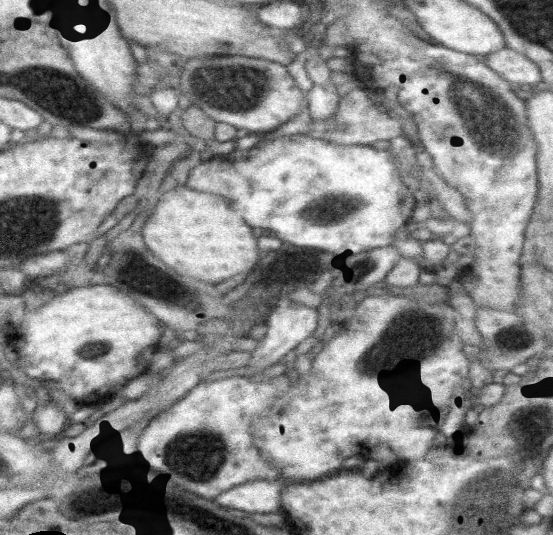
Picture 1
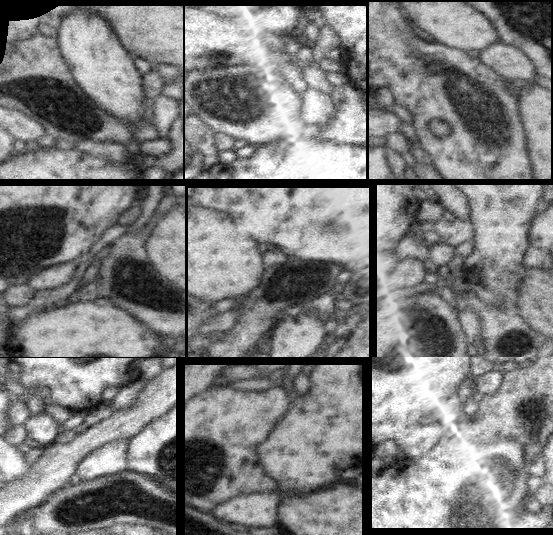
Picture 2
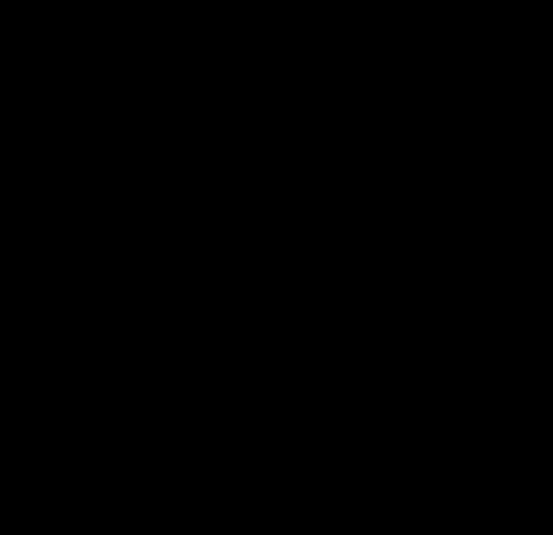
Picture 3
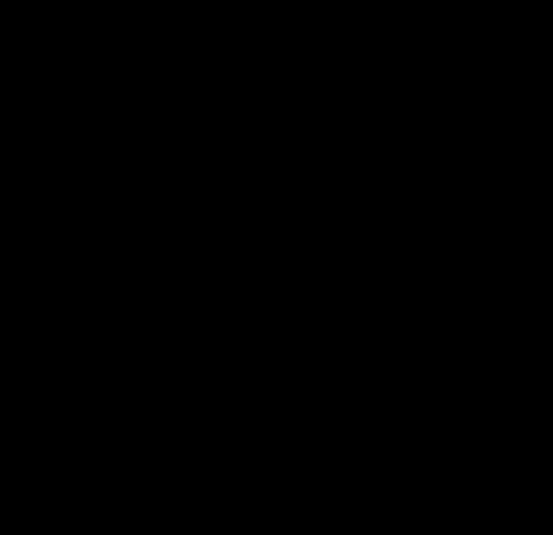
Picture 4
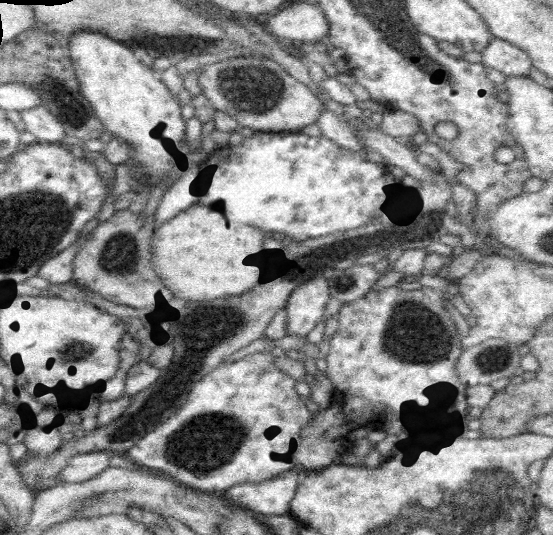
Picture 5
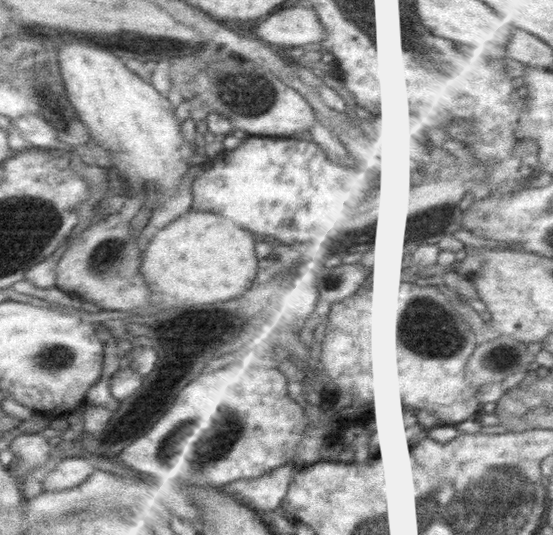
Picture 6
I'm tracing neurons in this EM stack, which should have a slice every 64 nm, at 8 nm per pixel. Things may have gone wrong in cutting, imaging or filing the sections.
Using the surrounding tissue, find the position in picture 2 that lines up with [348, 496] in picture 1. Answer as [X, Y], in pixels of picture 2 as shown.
[343, 509]

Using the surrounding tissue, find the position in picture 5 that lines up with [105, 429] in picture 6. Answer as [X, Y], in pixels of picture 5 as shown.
[117, 425]

